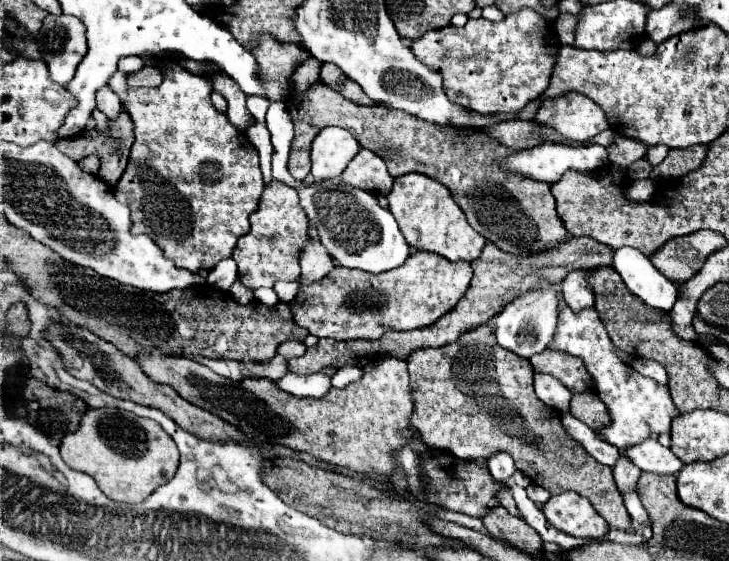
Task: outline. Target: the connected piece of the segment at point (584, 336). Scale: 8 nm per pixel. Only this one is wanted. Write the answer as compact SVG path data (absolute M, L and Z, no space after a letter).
M561 307L557 333L549 349L567 351L569 355L581 357L585 361L585 367L593 377L595 391L599 393L599 399L607 405L613 419L611 427L599 431L607 443L615 445L617 449L625 449L627 445L637 445L639 441L645 441L649 433L669 433L671 419L679 415L677 407L671 401L669 389L649 377L643 377L633 367L619 361L619 355L615 353L615 347L593 307L583 309L583 313L571 313L571 309Z

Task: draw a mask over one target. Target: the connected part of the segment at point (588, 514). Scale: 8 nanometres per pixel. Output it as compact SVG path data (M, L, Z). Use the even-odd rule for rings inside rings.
M573 491L551 497L543 505L543 513L551 525L573 537L599 539L609 531L605 519L593 509L593 505Z

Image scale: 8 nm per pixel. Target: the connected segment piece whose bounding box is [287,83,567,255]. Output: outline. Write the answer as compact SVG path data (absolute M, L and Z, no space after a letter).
M315 83L305 93L291 93L287 97L287 109L295 125L289 155L289 173L293 179L303 181L309 175L309 149L317 133L323 127L339 125L351 131L361 147L377 153L387 163L391 177L423 173L443 183L451 191L455 203L463 209L469 225L503 251L531 255L557 245L567 237L567 229L555 211L551 185L505 171L499 161L517 151L495 141L487 129L439 127L383 105L363 107L341 97L323 83Z

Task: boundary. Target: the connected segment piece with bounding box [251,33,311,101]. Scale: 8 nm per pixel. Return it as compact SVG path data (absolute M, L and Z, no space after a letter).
M271 35L259 37L259 43L251 49L259 63L259 79L267 91L269 101L283 101L287 83L295 69L311 55L293 43L281 43Z

